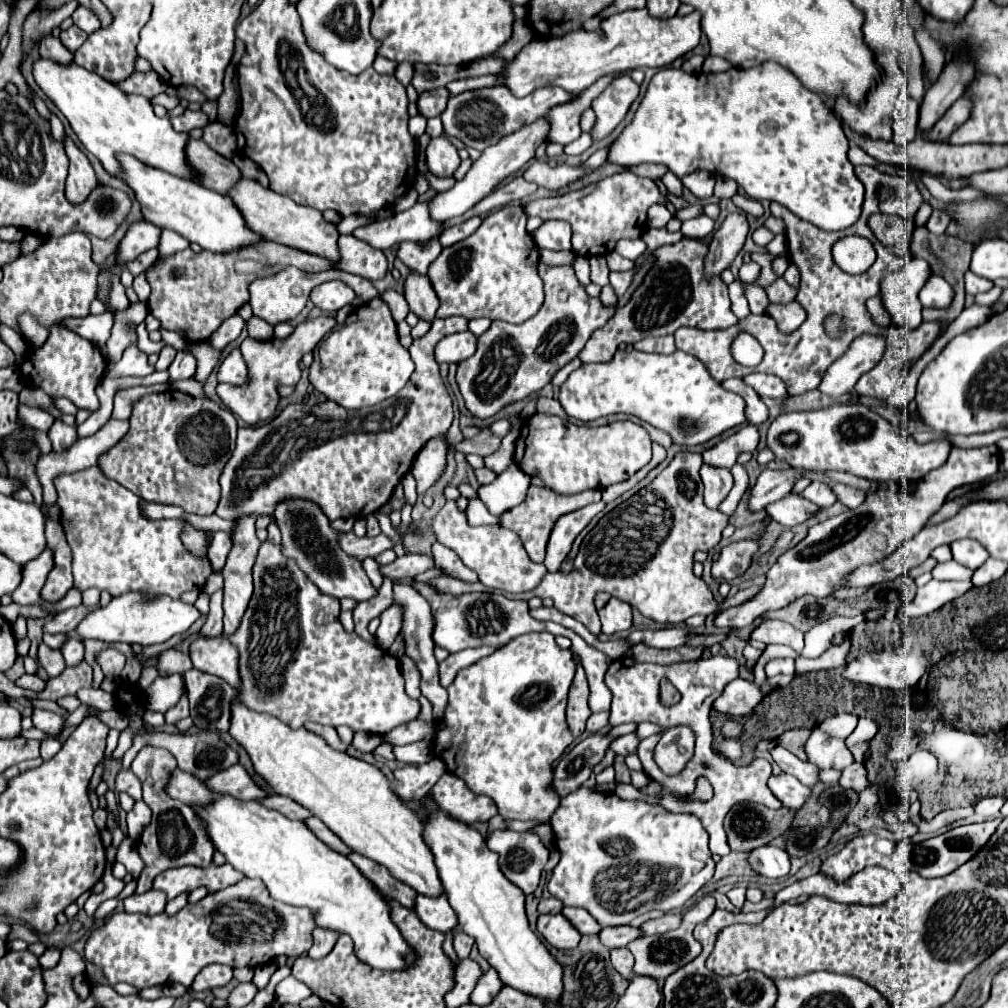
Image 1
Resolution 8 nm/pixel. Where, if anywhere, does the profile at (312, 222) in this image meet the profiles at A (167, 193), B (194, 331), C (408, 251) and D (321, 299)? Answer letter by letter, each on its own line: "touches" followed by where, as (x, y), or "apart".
A: touches (243, 217)
B: touches (300, 250)
C: apart
D: apart

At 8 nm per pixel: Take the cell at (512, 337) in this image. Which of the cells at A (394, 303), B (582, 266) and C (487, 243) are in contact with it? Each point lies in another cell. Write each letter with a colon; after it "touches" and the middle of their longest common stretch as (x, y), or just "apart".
A: apart
B: touches (577, 277)
C: touches (538, 309)

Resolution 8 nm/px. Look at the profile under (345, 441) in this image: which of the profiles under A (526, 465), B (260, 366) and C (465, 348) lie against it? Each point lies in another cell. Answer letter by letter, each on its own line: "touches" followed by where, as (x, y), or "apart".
A: apart
B: touches (259, 424)
C: touches (440, 340)

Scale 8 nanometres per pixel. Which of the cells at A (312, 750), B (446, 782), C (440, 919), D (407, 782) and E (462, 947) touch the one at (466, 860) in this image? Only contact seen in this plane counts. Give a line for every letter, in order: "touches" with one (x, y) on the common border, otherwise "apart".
A: touches (426, 844)
B: touches (449, 814)
C: touches (452, 908)
D: touches (413, 799)
E: touches (467, 934)

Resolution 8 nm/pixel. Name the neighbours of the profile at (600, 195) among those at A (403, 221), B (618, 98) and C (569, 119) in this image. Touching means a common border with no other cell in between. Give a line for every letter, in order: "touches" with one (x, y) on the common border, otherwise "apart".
A: apart
B: apart
C: apart

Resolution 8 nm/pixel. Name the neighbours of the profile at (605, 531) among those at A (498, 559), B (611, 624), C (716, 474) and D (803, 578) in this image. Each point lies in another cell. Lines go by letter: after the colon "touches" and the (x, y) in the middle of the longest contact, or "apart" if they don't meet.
A: touches (524, 591)
B: touches (625, 601)
C: touches (705, 504)
D: touches (738, 605)

